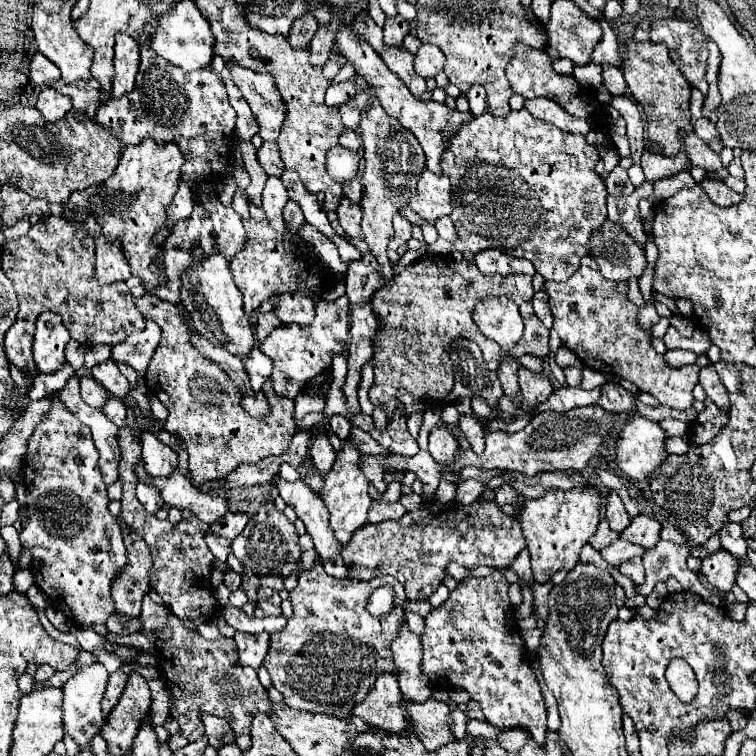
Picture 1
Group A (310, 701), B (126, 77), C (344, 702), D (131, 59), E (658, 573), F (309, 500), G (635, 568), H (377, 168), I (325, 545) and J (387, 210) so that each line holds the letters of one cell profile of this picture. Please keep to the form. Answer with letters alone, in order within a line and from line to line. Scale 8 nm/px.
A C
B D
E
F I
G
H J

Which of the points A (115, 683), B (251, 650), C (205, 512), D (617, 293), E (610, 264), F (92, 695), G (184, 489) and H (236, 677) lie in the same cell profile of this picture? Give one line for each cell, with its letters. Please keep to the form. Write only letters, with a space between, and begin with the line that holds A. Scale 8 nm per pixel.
A
B
C G
D
E
F
H

